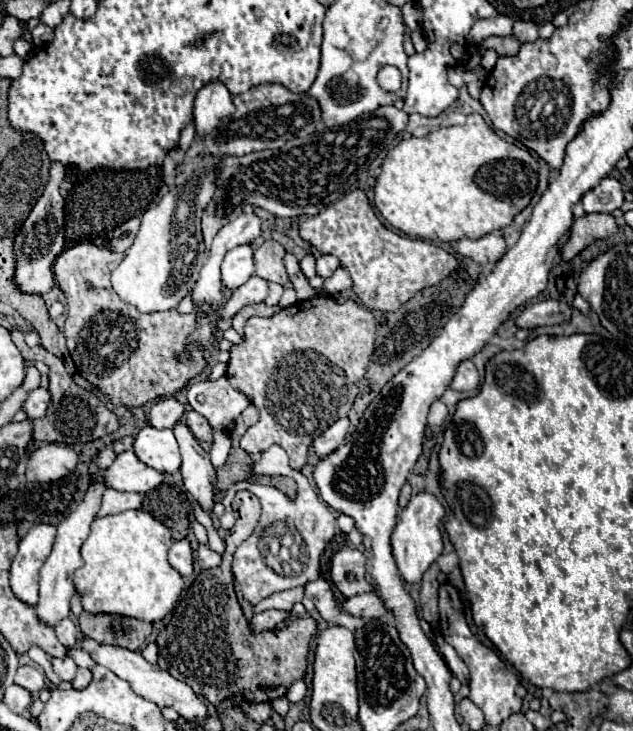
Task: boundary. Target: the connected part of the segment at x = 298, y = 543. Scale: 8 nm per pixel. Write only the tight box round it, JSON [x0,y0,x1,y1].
[219,445,339,605]

